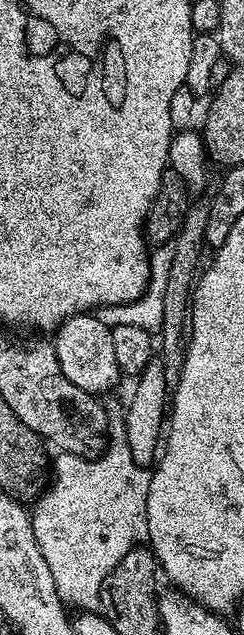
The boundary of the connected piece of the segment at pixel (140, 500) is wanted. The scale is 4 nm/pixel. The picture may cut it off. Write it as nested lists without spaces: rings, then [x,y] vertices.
[[[120,418],[110,420],[110,439],[100,457],[85,458],[60,452],[53,461],[55,477],[39,497],[31,511],[32,530],[43,559],[51,570],[60,599],[70,608],[96,612],[101,605],[101,585],[107,575],[127,555],[128,551],[144,542],[146,527],[146,501],[152,474],[141,467],[131,455]]]

